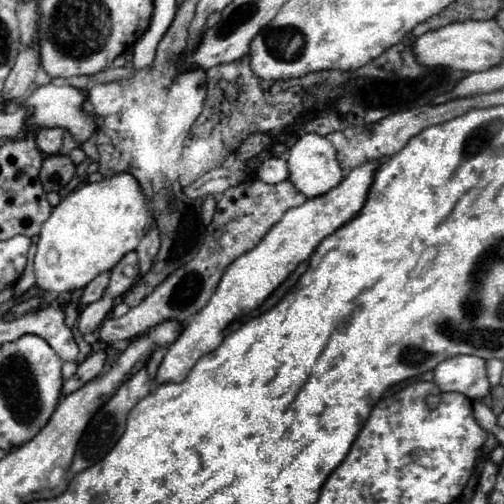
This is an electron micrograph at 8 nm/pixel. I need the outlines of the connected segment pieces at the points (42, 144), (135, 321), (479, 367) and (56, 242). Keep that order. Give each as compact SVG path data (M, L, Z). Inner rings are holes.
M48 127L48 129L40 129L36 133L36 145L42 153L46 155L56 155L62 147L62 133L64 129L60 127Z
M260 179L252 183L242 183L236 187L230 187L216 195L216 215L214 225L210 223L204 231L204 245L200 253L188 261L188 265L182 265L174 273L170 273L140 305L132 307L122 317L108 317L100 325L100 341L106 345L112 345L122 339L134 339L144 335L148 329L152 329L158 323L164 321L178 321L182 327L186 327L192 317L208 303L212 297L216 285L222 279L224 269L240 255L250 251L260 243L260 239L270 231L274 223L280 221L280 217L306 201L304 193L300 193L290 181L282 181L276 185L268 185Z
M456 355L442 361L434 369L434 383L442 393L458 391L470 399L484 399L490 395L486 363L476 355Z
M118 173L100 183L86 183L62 199L42 225L34 255L36 285L50 293L70 293L86 287L96 275L112 269L128 251L134 251L144 237L148 221L146 197L138 181Z

